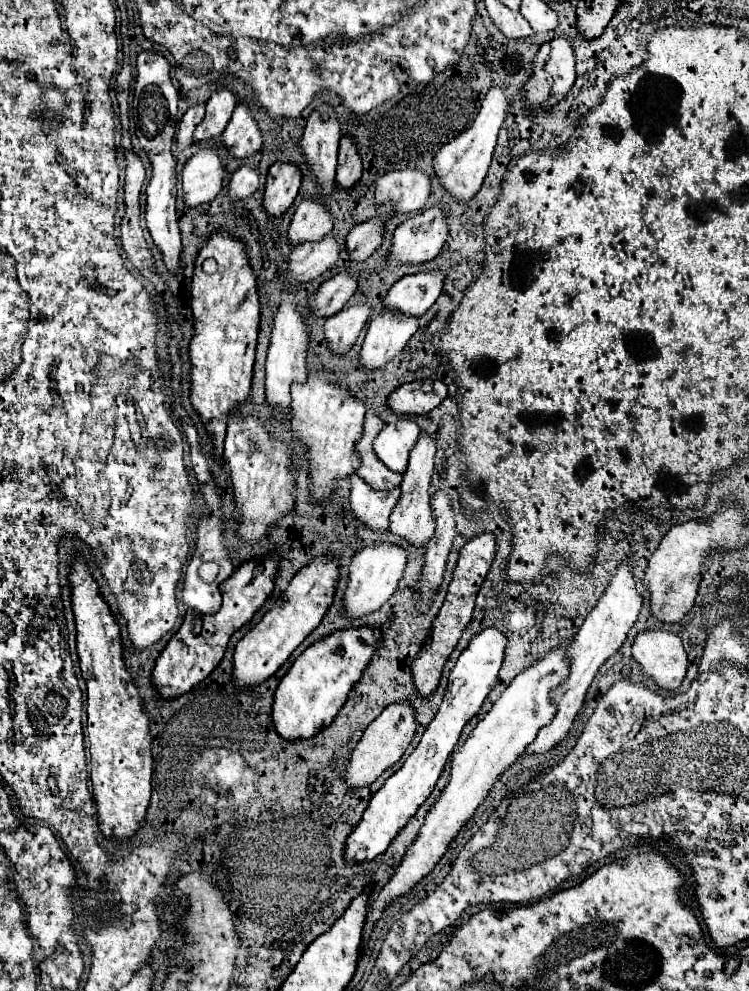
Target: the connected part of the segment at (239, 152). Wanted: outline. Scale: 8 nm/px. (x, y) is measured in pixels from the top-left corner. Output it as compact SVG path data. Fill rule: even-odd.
M240 103L234 109L234 115L226 127L226 131L220 137L222 145L238 159L254 155L262 147L262 133L256 125L256 121L250 115L248 105Z

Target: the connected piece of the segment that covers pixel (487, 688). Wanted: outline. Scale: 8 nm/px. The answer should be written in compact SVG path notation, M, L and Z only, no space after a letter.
M486 629L480 635L476 635L470 641L468 649L458 657L452 673L448 675L448 691L444 695L444 701L436 717L424 731L418 747L410 753L406 763L392 777L388 777L386 783L372 795L362 815L362 821L348 835L344 845L346 863L374 861L378 855L382 855L392 843L392 839L400 833L400 829L414 817L416 809L428 799L446 765L448 755L452 753L452 749L460 739L464 725L478 713L486 695L492 691L496 683L496 675L502 665L504 647L506 647L506 637L498 629Z

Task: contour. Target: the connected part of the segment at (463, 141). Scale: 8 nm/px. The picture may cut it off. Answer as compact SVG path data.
M492 87L490 93L486 95L486 99L482 103L482 109L480 109L476 121L472 123L472 127L466 133L462 133L460 137L446 143L436 153L436 157L432 161L434 175L440 179L440 185L444 187L444 191L450 193L456 201L468 203L480 191L482 181L486 179L486 173L488 173L488 167L490 167L490 161L492 161L492 153L494 153L494 147L496 147L496 137L498 137L498 131L504 123L508 107L510 107L510 101L508 101L504 89L502 87Z

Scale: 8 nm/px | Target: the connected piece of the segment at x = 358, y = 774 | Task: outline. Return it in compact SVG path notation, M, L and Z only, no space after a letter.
M396 703L396 705L388 705L364 731L362 739L358 741L358 745L354 747L350 761L346 765L344 771L344 781L348 785L348 789L356 791L362 787L372 785L388 767L392 767L402 753L406 751L408 743L414 737L414 729L416 729L416 719L414 719L414 709L408 703Z

